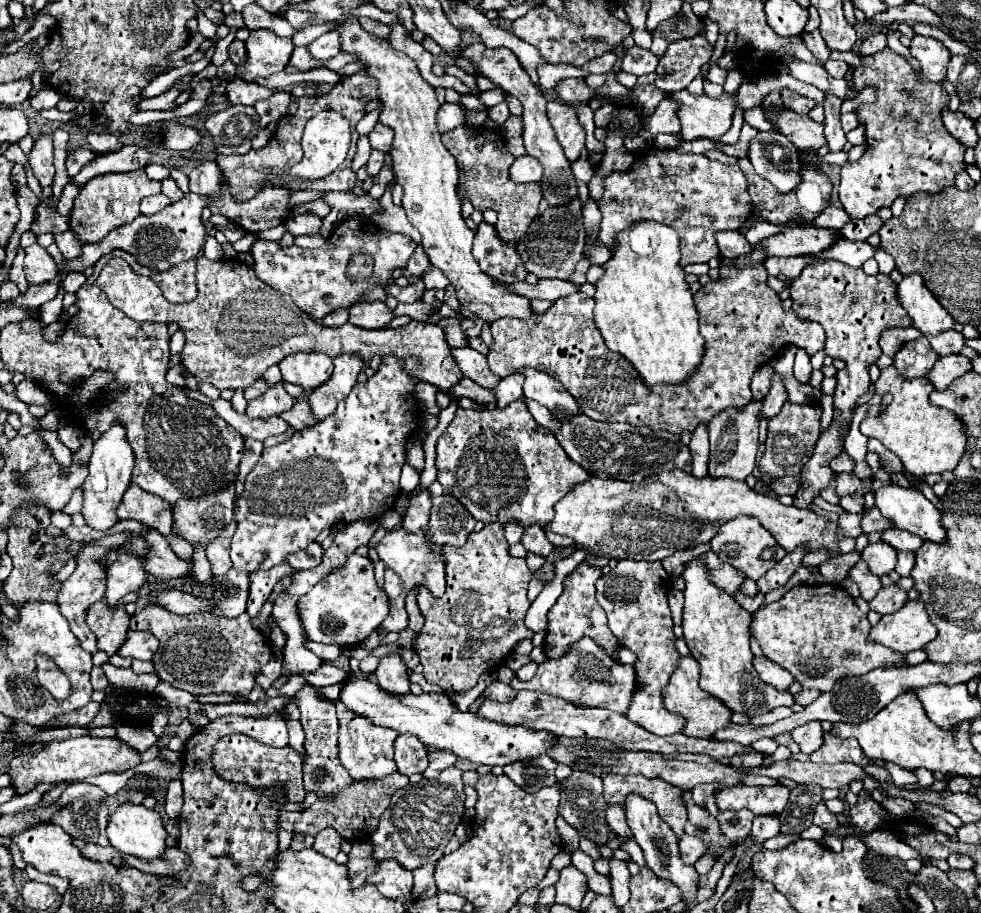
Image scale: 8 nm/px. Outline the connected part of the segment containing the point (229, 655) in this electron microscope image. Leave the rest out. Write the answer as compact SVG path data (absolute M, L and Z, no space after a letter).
M145 606L131 616L131 630L149 630L157 640L159 648L153 654L157 676L173 688L199 694L221 694L231 692L247 696L255 686L259 670L273 658L269 638L253 628L251 616L245 612L237 620L217 618L213 614L173 614L163 606Z

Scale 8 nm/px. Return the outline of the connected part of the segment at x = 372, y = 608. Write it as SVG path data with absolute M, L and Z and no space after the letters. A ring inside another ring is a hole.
M351 554L339 572L331 572L313 586L297 602L297 614L309 640L337 646L361 644L373 630L381 626L391 610L391 600L383 588L379 588L373 562L359 554Z

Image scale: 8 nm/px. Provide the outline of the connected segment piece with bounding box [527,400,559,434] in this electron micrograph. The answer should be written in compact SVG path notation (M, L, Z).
M527 400L527 408L529 408L529 412L533 414L533 418L543 426L543 428L547 428L549 432L553 432L553 434L557 434L557 428L559 428L559 422L551 416L551 412L545 408L545 406L541 406L541 404L537 404L537 402L533 402L533 400Z

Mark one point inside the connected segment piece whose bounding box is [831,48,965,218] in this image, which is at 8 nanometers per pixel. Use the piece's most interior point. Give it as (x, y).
(909, 150)

